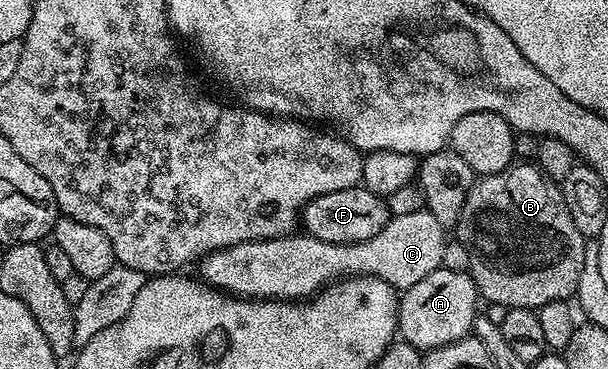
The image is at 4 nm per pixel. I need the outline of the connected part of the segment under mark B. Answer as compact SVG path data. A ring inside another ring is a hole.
M519 160L514 164L505 167L496 174L484 174L476 177L475 183L471 186L471 191L467 194L465 204L461 208L459 225L457 227L457 241L469 252L469 273L475 281L475 288L480 299L488 298L491 302L496 302L502 308L525 308L535 310L536 308L549 304L550 301L567 300L576 293L578 288L578 277L581 275L582 262L585 260L585 239L577 224L573 224L573 216L569 216L569 208L563 199L563 192L558 181L552 180L539 169L538 165L527 160Z

